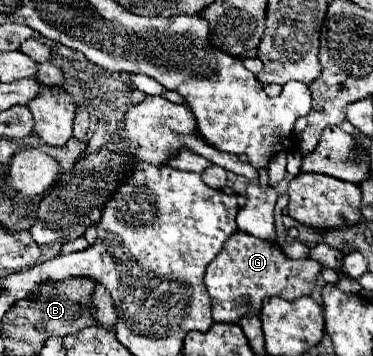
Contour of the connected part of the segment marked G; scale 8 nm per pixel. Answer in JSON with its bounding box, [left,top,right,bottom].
[205,232,323,324]

